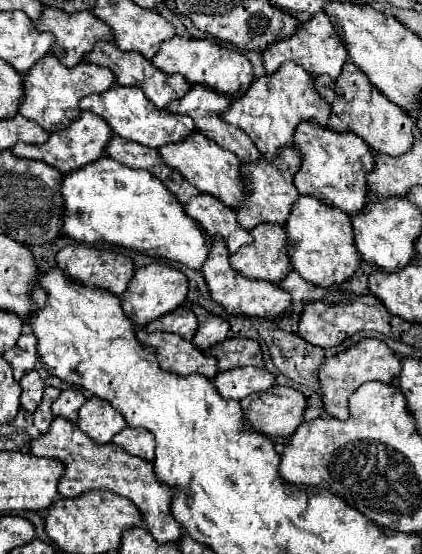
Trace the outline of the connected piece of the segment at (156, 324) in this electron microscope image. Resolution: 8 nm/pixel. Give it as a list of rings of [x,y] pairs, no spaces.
[[[188,307],[176,309],[176,313],[168,313],[156,321],[152,321],[146,331],[148,333],[156,333],[156,331],[164,331],[164,333],[176,333],[186,341],[192,341],[194,333],[198,329],[198,319],[194,317],[194,313]]]

